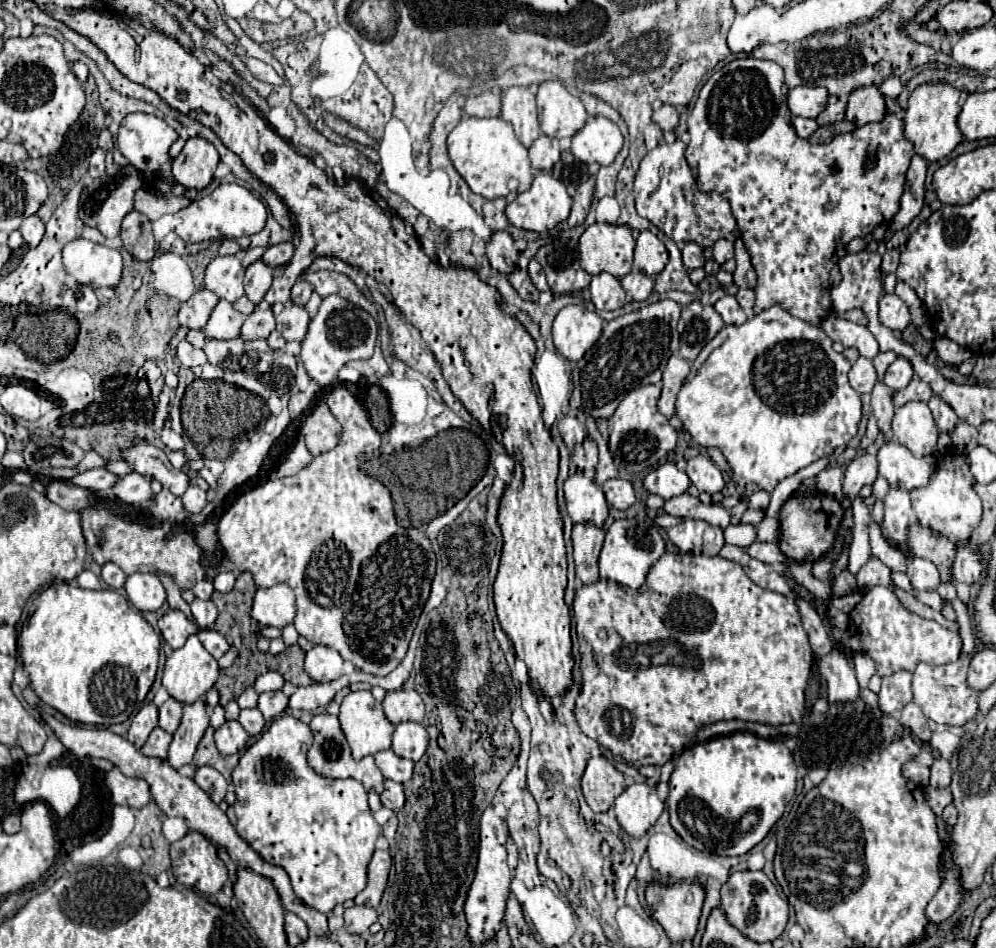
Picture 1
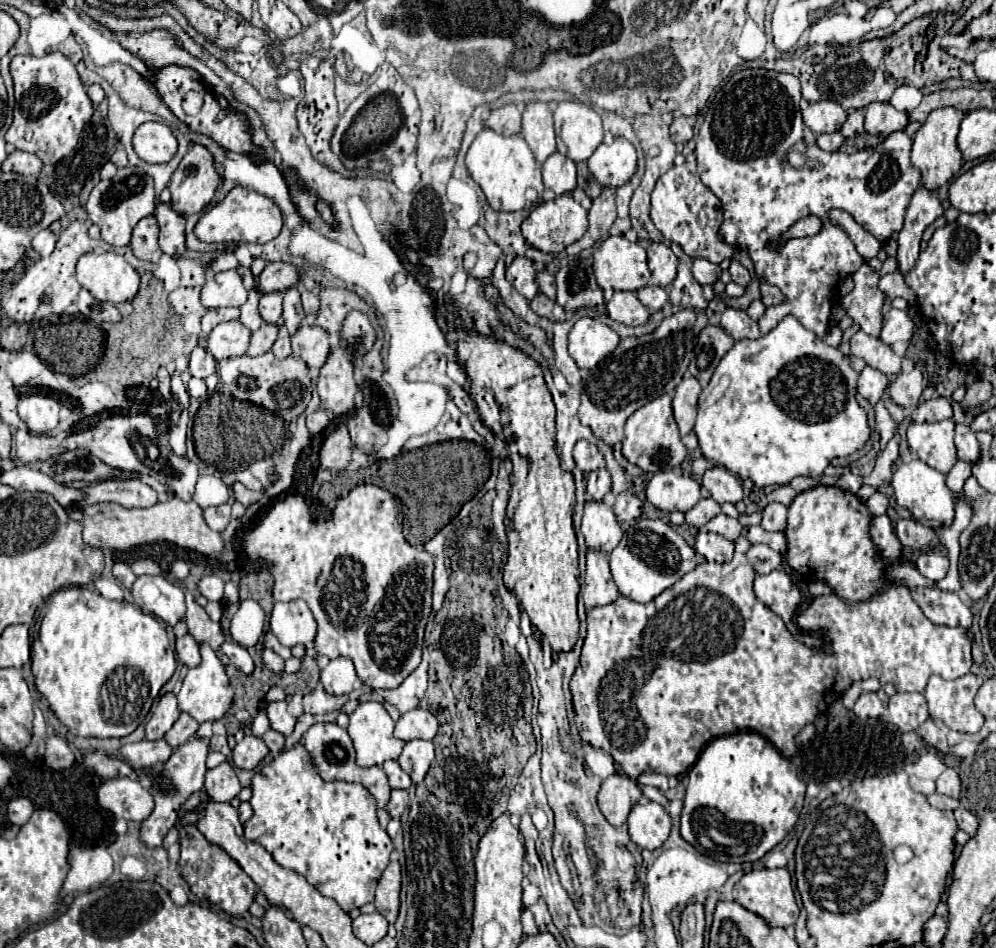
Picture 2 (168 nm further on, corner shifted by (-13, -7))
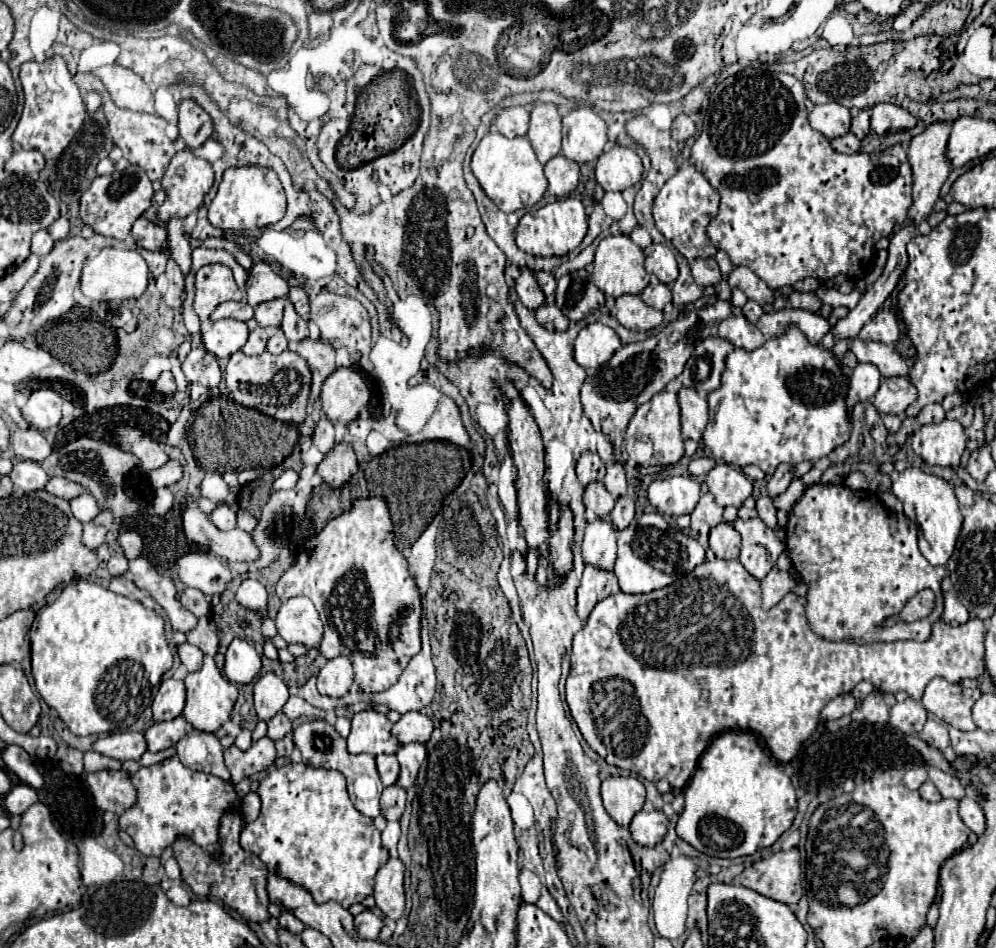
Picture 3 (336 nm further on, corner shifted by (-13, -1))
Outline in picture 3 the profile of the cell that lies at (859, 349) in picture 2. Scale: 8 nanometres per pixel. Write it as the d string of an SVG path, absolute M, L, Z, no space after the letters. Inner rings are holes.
M856 337L852 339L850 351L858 357L860 363L874 363L884 377L896 377L908 373L906 361L892 345L878 341L862 341Z

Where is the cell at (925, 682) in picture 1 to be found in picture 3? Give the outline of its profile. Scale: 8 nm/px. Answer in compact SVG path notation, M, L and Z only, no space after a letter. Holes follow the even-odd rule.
M934 677L924 691L922 705L948 725L960 731L974 731L976 723L972 721L970 711L978 697L980 689L968 689L960 683L950 683L944 677Z

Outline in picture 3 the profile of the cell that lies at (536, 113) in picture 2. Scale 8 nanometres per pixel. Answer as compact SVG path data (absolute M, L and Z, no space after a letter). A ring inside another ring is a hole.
M536 103L530 113L528 139L540 163L546 163L560 153L560 119L554 103Z

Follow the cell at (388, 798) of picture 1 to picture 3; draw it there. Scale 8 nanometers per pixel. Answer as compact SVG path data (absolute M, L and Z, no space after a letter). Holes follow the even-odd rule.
M390 785L382 791L380 797L380 807L382 807L382 815L388 821L398 821L402 811L404 811L404 803L406 803L406 791L398 785Z

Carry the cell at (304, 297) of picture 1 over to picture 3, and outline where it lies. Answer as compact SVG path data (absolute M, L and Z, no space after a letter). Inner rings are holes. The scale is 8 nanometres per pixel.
M292 287L288 297L290 297L290 301L294 303L298 315L308 317L308 313L310 313L310 303L308 303L308 295L306 295L306 291L304 291L302 287Z

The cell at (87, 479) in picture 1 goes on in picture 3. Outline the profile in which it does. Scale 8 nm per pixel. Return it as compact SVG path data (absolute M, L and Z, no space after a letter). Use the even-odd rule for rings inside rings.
M18 461L18 463L14 463L10 479L12 479L14 487L18 487L22 491L44 489L46 483L50 481L48 475L44 473L44 469L34 461Z

